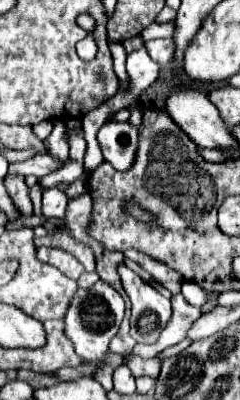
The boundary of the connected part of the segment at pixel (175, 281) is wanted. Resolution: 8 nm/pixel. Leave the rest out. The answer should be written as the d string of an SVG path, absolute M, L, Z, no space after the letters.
M135 249L127 251L125 257L137 261L137 263L145 269L149 275L155 277L155 279L157 279L163 287L167 287L171 293L179 293L181 283L183 283L183 275L179 275L179 271L167 267L165 263L157 263L157 261L151 259L148 255L135 251Z

